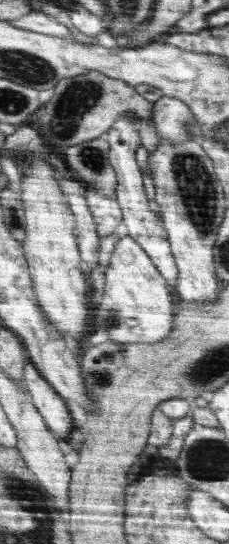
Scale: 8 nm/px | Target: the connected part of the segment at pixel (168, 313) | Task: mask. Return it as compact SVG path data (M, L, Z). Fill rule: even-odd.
M130 236L120 238L103 275L104 289L95 291L94 296L94 331L108 329L108 340L116 345L163 342L168 331L174 329L174 301L159 268L141 245Z

